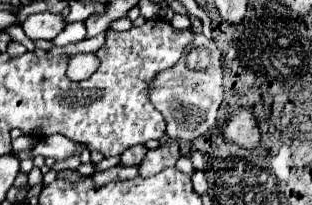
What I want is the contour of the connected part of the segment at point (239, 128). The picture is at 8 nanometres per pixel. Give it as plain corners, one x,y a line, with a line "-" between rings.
247,111
237,113
227,125
225,125
225,137
239,147
255,149
259,145
259,127
255,123
255,117

